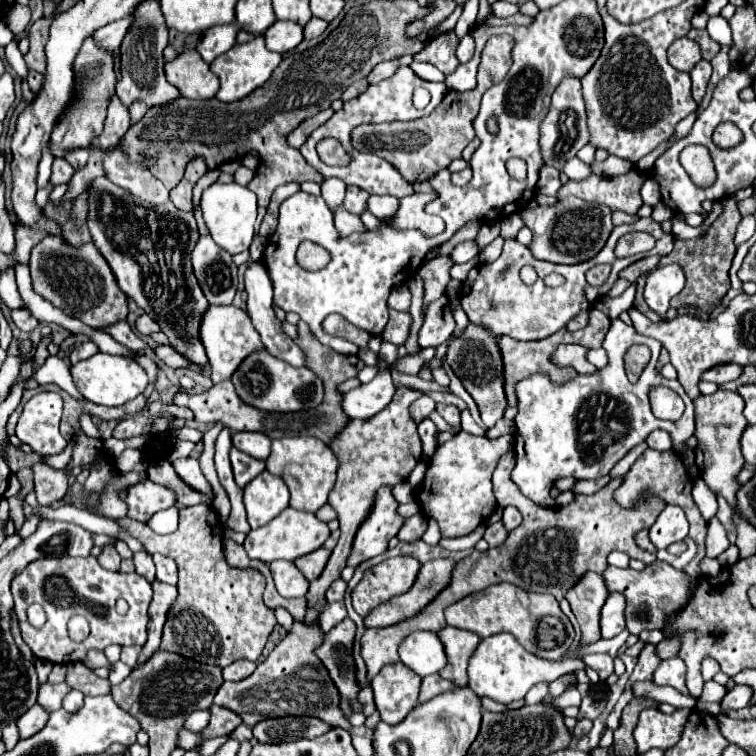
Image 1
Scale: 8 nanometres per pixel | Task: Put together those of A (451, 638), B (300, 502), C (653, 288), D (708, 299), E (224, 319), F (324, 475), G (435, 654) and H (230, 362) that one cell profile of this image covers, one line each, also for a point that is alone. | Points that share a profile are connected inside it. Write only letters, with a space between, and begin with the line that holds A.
A
B F
C
D
E H
G

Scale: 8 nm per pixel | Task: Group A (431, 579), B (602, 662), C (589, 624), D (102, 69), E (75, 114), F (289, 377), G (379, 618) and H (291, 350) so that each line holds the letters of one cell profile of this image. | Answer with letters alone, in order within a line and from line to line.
A G
B
C
D E
F
H

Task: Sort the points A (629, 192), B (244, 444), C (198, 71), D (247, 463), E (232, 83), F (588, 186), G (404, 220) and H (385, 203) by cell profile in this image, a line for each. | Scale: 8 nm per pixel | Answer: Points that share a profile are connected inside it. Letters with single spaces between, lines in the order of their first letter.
A F
B
C
D
E
G
H

